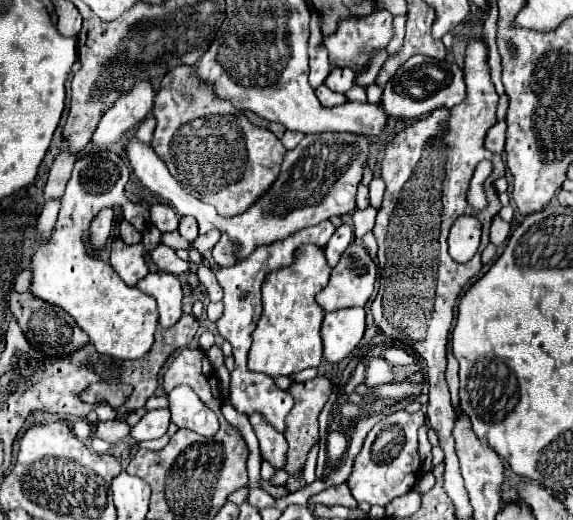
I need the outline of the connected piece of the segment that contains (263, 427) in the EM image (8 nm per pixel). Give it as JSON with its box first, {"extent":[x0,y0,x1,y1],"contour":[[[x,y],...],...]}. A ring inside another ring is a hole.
{"extent":[250,415,288,469],"contour":[[[250,415],[250,423],[256,431],[256,437],[260,441],[260,451],[262,451],[262,459],[268,461],[274,469],[284,469],[286,463],[286,451],[288,451],[288,443],[284,439],[282,433],[278,433],[276,429],[272,429],[262,415]]]}

